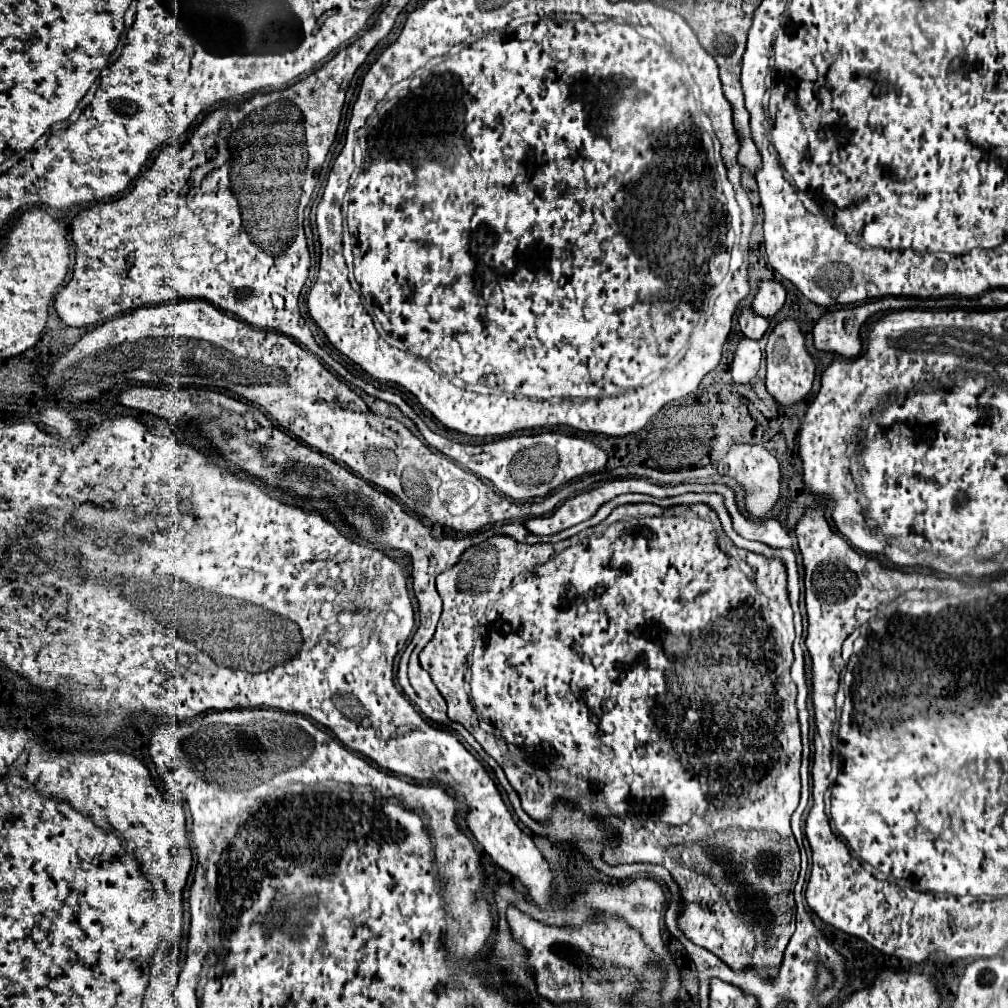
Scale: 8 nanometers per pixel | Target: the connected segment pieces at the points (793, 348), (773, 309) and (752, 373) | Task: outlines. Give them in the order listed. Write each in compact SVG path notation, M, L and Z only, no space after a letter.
M785 318L777 322L777 326L767 334L767 390L773 394L773 398L781 406L793 406L799 400L803 400L813 384L815 378L815 364L811 354L807 352L805 346L805 336L799 328L799 322L793 318Z
M761 280L757 294L753 298L753 310L763 314L765 318L771 318L777 314L777 310L785 302L785 288L781 282L775 280Z
M741 338L733 356L733 364L731 364L733 382L741 382L741 384L753 382L759 370L759 362L761 362L759 344L751 338Z

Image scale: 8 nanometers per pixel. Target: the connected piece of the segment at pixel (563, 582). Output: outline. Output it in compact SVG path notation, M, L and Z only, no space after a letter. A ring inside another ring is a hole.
M623 504L617 506L601 524L587 528L567 540L555 542L555 544L521 544L511 536L489 536L483 544L471 546L467 548L461 556L459 562L445 570L443 574L439 574L437 578L437 592L443 598L443 614L441 620L437 624L435 636L433 640L421 650L419 654L419 662L421 666L429 672L431 680L435 682L437 690L441 692L441 696L447 702L447 716L453 722L463 724L473 736L475 740L483 746L483 750L487 750L487 754L491 754L499 766L503 768L507 780L511 782L511 786L517 790L519 798L521 798L521 806L523 810L537 820L543 826L551 824L551 816L555 812L555 806L559 800L565 800L565 808L575 808L581 810L597 820L603 822L603 826L607 826L607 830L611 830L613 834L619 836L617 846L605 848L603 850L603 860L611 866L617 864L633 864L633 862L647 862L647 864L661 864L665 866L673 880L679 886L681 892L681 908L679 908L679 930L697 946L707 948L709 952L713 952L715 956L719 956L727 966L731 966L733 970L739 970L743 966L759 966L763 970L763 976L775 976L777 974L777 966L783 958L783 950L789 942L789 938L795 932L795 900L793 900L793 872L799 868L799 846L795 842L795 836L791 832L789 820L791 814L795 812L795 808L799 806L799 796L801 796L801 780L799 780L799 768L801 768L801 726L797 720L797 706L795 706L795 698L797 698L797 686L791 680L791 664L793 664L793 614L791 614L791 606L789 606L789 598L787 598L787 572L783 562L779 562L779 558L765 558L761 554L753 554L747 552L743 548L737 548L735 544L729 542L727 534L723 534L721 522L717 518L717 512L707 506L707 504L677 504L671 508L661 508L655 504ZM585 698L603 698L599 706L591 708L589 700Z

